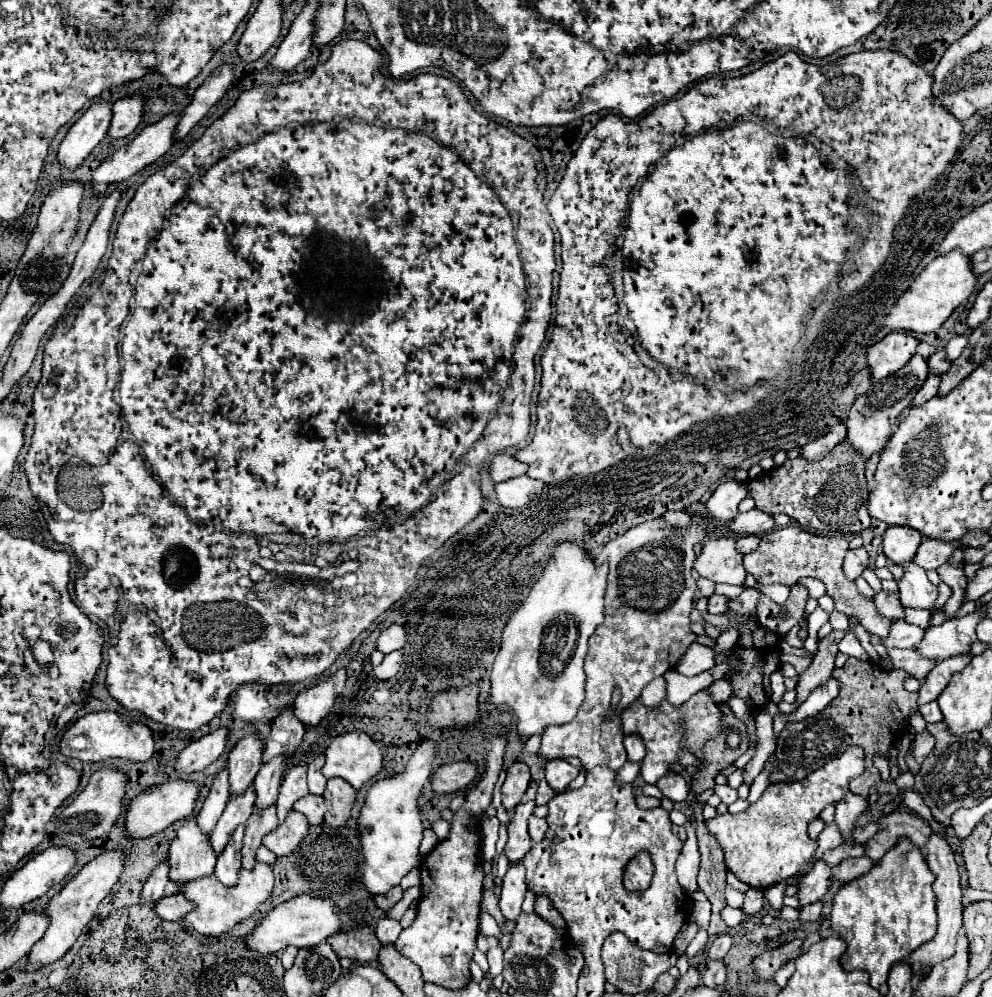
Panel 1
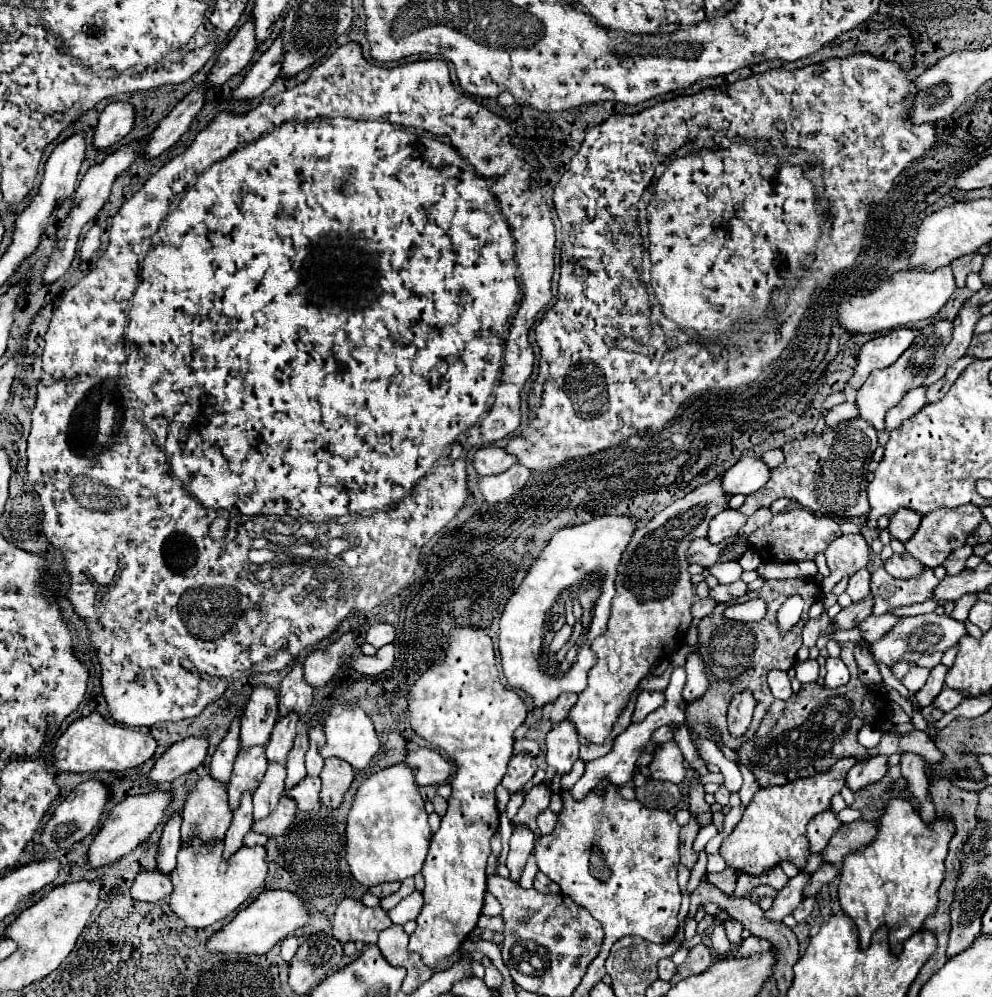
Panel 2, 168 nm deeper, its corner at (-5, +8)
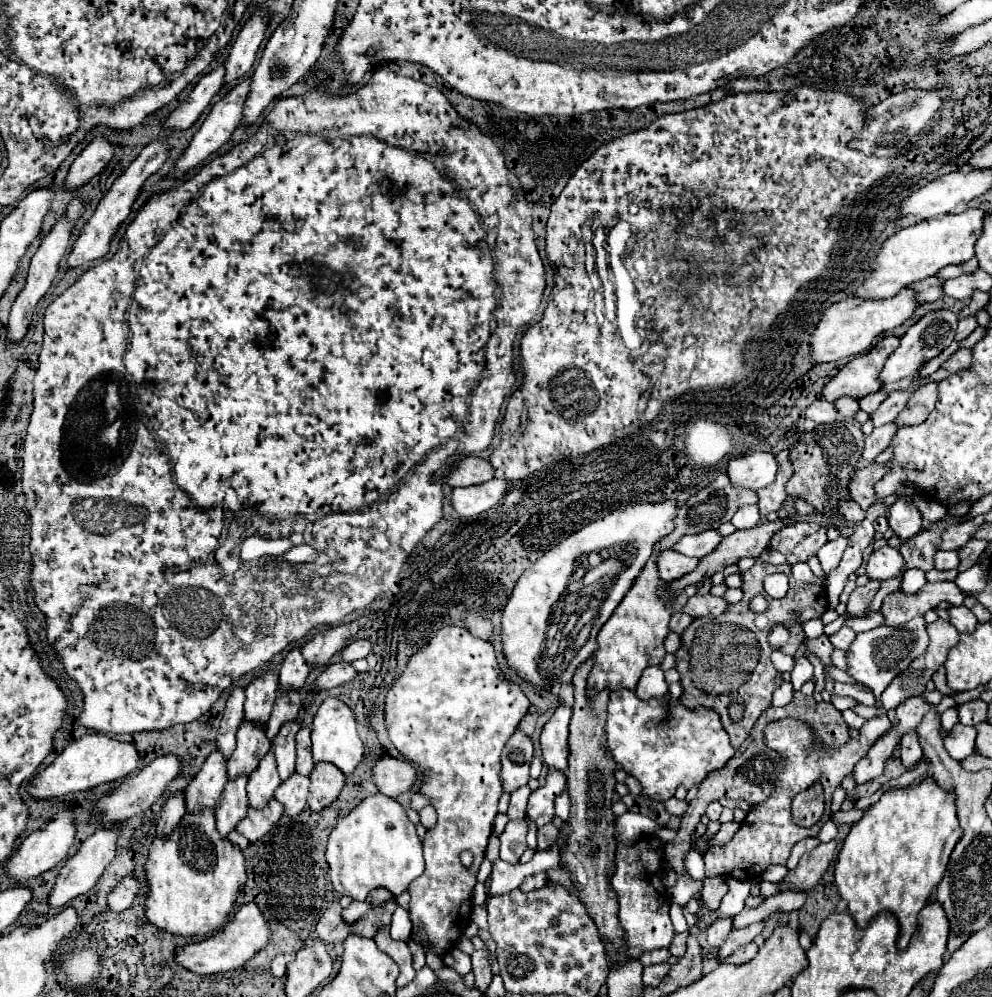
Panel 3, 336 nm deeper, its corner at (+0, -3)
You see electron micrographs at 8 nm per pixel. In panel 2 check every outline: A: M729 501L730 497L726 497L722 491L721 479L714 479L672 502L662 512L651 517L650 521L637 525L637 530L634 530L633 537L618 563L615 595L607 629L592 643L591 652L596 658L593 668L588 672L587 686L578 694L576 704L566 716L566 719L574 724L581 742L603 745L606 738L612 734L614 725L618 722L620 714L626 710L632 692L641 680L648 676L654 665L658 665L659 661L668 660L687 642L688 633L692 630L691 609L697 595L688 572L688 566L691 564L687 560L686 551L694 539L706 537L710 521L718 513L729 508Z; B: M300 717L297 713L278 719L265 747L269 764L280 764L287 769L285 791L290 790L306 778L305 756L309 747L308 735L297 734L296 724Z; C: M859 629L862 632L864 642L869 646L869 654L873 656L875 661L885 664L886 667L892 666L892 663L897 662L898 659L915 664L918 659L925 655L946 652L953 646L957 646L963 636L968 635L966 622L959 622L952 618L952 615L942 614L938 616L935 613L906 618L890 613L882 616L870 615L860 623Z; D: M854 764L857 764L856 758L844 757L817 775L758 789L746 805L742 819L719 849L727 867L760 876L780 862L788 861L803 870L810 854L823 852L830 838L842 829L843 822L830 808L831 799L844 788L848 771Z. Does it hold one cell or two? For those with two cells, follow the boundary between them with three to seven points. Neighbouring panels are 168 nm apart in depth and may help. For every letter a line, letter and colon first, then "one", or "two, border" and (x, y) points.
A: one
B: two, border (297, 734), (289, 749), (285, 765)
C: two, border (901, 619), (882, 637), (868, 645)
D: two, border (830, 808), (817, 813), (806, 826), (806, 838), (812, 852)

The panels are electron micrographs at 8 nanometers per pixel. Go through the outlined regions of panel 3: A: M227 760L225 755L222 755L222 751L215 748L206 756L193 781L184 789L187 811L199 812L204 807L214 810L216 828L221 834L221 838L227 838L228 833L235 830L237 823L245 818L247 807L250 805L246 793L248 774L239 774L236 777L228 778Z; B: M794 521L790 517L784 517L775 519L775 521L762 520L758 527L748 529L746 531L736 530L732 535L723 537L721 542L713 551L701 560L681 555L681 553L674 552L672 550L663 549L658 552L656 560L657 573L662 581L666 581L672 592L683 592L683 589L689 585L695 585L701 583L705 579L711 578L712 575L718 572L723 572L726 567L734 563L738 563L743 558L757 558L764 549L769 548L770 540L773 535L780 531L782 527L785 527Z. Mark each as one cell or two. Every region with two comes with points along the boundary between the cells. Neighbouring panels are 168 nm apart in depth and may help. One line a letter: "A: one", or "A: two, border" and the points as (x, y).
A: two, border (228, 778), (221, 794), (214, 810)
B: two, border (700, 560), (689, 572), (682, 577), (675, 578), (668, 584)

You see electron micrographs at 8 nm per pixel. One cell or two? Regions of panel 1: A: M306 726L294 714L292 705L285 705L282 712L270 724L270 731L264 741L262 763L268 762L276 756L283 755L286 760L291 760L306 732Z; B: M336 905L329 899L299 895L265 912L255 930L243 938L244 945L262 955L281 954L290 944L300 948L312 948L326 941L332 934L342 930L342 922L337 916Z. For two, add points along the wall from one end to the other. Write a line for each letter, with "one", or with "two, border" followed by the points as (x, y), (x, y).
A: one
B: one

